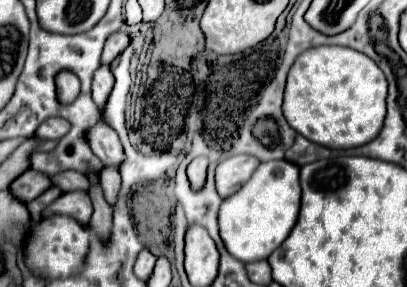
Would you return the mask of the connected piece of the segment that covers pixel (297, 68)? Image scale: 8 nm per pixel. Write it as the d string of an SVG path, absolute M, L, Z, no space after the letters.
M317 46L303 52L289 70L283 114L289 126L299 134L303 134L307 140L327 148L347 150L375 140L375 136L381 132L385 120L385 98L387 98L387 80L371 58L345 46Z

